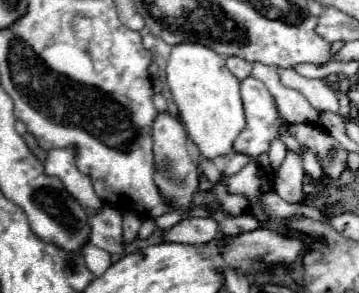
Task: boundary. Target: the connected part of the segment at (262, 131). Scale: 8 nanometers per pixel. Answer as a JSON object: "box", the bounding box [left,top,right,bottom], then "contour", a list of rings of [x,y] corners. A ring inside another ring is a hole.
{"box":[234,76,284,158],"contour":[[[252,76],[240,82],[240,94],[244,102],[246,128],[238,134],[234,142],[236,152],[244,152],[256,158],[262,152],[268,152],[270,140],[278,136],[278,128],[284,124],[272,94],[264,88],[264,84]]]}

